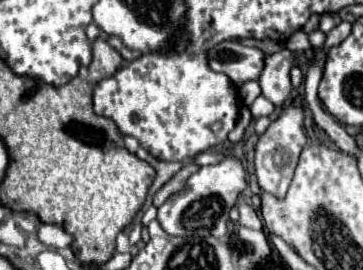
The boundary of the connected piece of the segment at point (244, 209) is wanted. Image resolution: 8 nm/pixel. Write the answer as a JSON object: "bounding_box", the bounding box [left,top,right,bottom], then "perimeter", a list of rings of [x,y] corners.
{"bounding_box":[238,203,264,231],"perimeter":[[[242,203],[242,205],[238,207],[238,211],[240,211],[240,223],[242,223],[242,225],[246,225],[246,227],[250,227],[250,229],[256,229],[256,231],[262,231],[262,229],[264,229],[262,219],[260,219],[260,215],[252,209],[252,205]]]}

